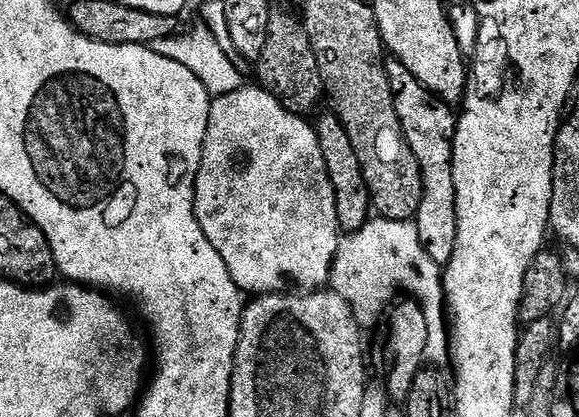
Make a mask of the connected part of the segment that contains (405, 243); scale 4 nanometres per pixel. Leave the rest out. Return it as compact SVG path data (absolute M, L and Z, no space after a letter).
M376 216L371 219L371 230L372 262L348 262L347 249L340 249L332 265L330 289L338 296L342 296L342 300L346 300L346 304L350 304L354 316L361 324L367 323L368 310L382 309L381 311L383 311L399 295L396 294L399 290L405 290L403 293L413 298L426 316L426 336L428 339L426 340L426 352L424 353L425 359L433 367L443 367L445 365L443 362L447 363L450 358L450 322L446 317L442 267L434 260L430 260L430 255L426 252L426 248L422 248L422 240L418 236L418 228L415 221L399 222L398 220Z

